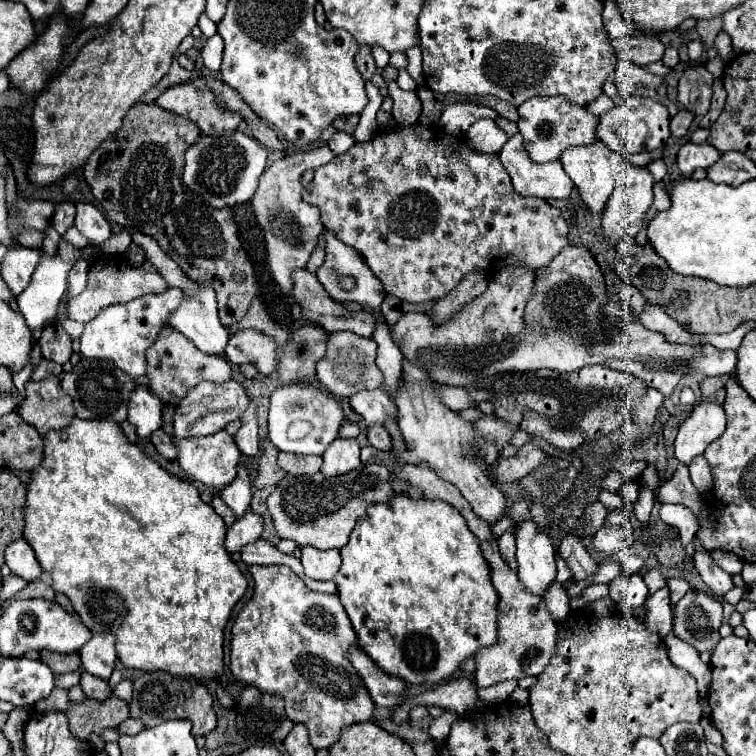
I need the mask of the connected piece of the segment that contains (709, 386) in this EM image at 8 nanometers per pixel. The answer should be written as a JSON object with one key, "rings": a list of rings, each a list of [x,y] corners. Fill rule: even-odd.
{"rings":[[[728,376],[704,378],[704,380],[702,380],[702,384],[700,384],[700,392],[702,392],[702,396],[712,396],[712,394],[716,394],[720,388],[724,388],[726,378],[728,378]]]}

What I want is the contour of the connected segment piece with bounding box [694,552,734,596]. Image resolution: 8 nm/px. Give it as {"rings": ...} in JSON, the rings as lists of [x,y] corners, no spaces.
{"rings":[[[694,552],[694,562],[700,578],[716,596],[724,596],[734,586],[732,576],[724,572],[720,566],[716,566],[710,552]]]}

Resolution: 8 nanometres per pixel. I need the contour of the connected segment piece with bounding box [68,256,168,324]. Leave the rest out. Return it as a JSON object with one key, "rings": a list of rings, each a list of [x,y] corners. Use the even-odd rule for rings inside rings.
{"rings":[[[114,256],[114,258],[106,258],[106,260],[94,260],[88,272],[88,286],[82,294],[78,294],[70,306],[68,306],[68,316],[76,322],[90,322],[92,318],[96,318],[96,314],[112,304],[122,304],[128,300],[134,300],[138,296],[150,294],[150,292],[164,292],[168,288],[166,280],[160,276],[160,272],[156,270],[154,264],[144,262],[142,266],[132,266],[128,262],[126,256]]]}

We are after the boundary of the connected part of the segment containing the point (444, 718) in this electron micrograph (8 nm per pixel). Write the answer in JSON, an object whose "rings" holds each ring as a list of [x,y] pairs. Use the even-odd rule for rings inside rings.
{"rings":[[[446,710],[440,718],[436,718],[436,720],[432,722],[432,726],[428,728],[428,734],[432,736],[432,740],[442,742],[442,740],[448,736],[448,730],[450,730],[452,722],[456,722],[456,718],[460,718],[460,716],[458,716],[456,712],[452,712],[452,710]]]}

